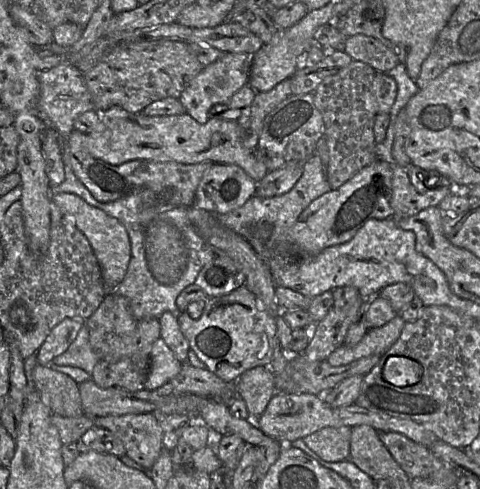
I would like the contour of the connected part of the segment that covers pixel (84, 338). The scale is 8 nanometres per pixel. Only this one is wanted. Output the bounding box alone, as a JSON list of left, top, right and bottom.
[51,322,98,375]

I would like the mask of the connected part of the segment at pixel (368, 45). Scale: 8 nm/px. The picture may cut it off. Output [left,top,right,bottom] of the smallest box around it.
[342,35,400,73]

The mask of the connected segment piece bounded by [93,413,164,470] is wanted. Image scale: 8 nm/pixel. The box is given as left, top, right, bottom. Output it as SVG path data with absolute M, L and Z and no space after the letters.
M138 413L126 415L109 415L93 418L94 425L104 428L118 436L126 449L126 456L140 464L146 470L150 470L158 459L164 446L162 443L162 428L160 417L153 413Z

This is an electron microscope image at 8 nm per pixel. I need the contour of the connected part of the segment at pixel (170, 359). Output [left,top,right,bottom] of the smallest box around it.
[144,337,183,391]

